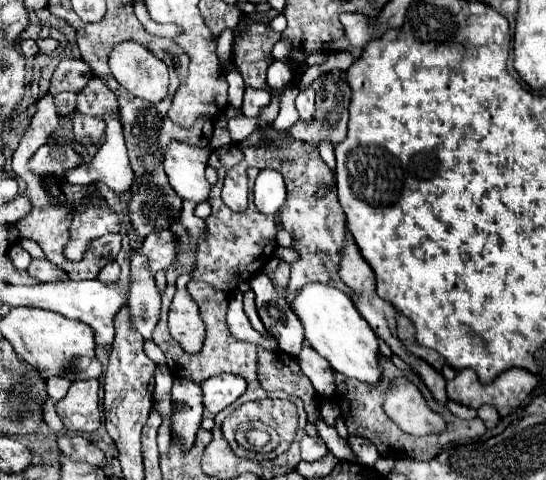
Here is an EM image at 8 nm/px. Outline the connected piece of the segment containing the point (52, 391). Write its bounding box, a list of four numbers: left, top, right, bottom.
[46,377,70,402]

